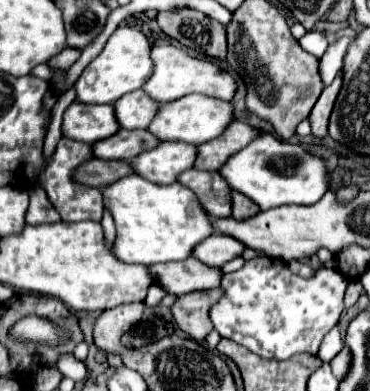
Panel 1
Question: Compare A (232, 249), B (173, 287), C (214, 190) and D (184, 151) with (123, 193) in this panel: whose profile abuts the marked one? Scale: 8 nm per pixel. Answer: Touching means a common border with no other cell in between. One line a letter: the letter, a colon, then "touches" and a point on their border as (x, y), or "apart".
A: touches (198, 243)
B: touches (169, 261)
C: touches (196, 199)
D: touches (153, 181)

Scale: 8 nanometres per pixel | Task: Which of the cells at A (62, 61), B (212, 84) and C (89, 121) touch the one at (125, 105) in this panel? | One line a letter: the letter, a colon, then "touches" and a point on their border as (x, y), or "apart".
A: apart
B: touches (150, 97)
C: touches (115, 117)

